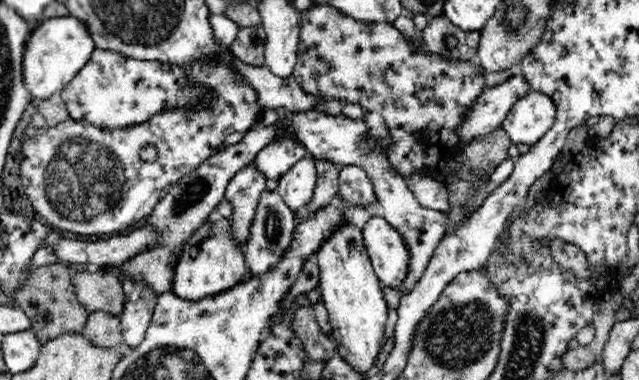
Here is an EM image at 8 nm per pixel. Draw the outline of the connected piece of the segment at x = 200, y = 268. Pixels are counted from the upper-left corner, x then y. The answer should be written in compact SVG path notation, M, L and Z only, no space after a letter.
M228 219L208 222L204 227L200 227L185 243L184 251L175 265L174 294L180 299L198 301L226 293L232 287L236 287L236 284L243 282L242 277L246 273L243 248L234 242L231 221Z

